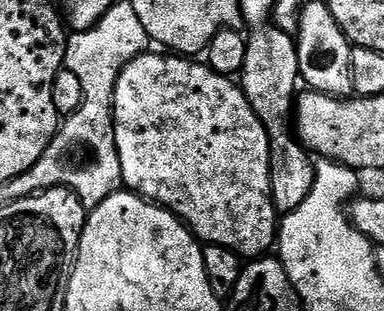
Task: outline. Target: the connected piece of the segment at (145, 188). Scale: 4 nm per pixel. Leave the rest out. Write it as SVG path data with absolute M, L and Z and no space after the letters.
M148 50L142 56L133 58L115 83L113 94L113 118L115 119L115 141L117 154L121 154L121 174L124 185L138 196L144 196L153 204L168 208L174 216L178 216L194 236L199 237L204 245L216 244L239 253L244 258L259 258L276 247L277 244L277 213L270 188L270 140L265 126L258 120L253 107L246 100L240 85L232 77L222 76L214 72L206 63L196 62L178 54L164 54L162 51Z

